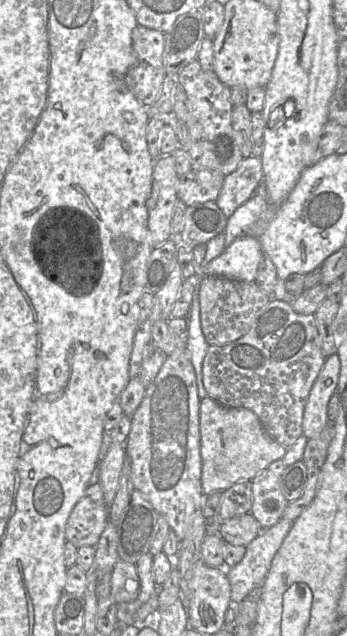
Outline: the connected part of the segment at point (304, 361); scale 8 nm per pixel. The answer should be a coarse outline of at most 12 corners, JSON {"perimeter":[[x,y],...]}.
{"perimeter":[[272,299],[209,346],[208,397],[285,448],[325,360],[315,316]]}

